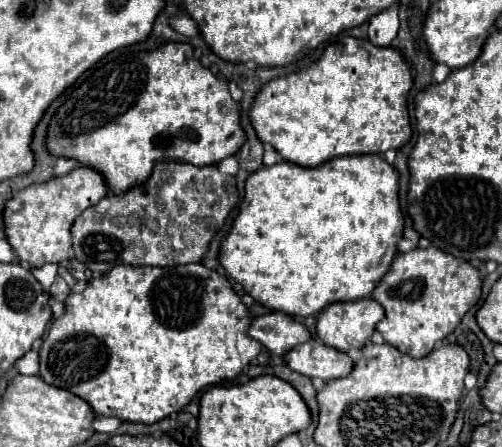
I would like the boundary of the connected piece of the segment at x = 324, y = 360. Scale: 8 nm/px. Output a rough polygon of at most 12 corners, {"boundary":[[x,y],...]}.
{"boundary":[[318,339],[284,355],[286,365],[326,381],[346,377],[352,359]]}

